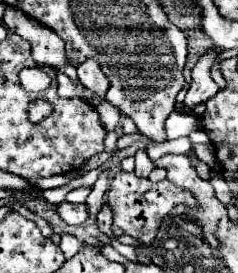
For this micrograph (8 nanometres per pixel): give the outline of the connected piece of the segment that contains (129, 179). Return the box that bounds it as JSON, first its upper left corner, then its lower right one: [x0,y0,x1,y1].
[106,171,198,245]

